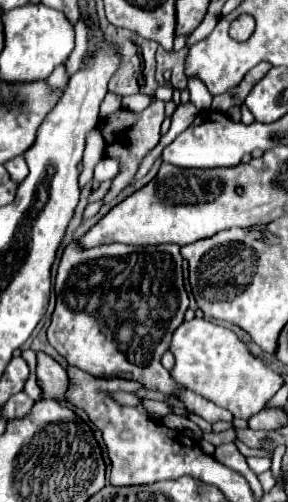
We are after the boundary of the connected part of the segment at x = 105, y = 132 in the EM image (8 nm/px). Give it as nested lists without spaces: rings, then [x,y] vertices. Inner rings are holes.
[[[154,100],[154,102],[152,102],[144,112],[140,112],[140,114],[134,114],[134,112],[122,108],[122,110],[118,110],[116,114],[104,118],[104,120],[98,124],[98,130],[100,130],[100,134],[102,134],[104,140],[106,140],[106,152],[104,152],[104,154],[110,156],[110,158],[116,158],[116,160],[120,162],[120,168],[122,168],[120,174],[114,178],[112,188],[108,190],[108,194],[104,196],[104,200],[112,200],[114,196],[118,196],[118,192],[128,186],[130,178],[136,176],[138,166],[140,166],[140,162],[144,160],[144,156],[158,144],[162,120],[164,120],[164,102],[162,102],[162,100]]]

